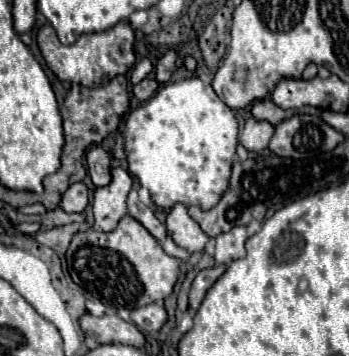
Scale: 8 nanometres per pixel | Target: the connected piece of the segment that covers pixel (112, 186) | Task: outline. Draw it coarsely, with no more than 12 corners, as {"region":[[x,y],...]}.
{"region":[[113,167],[109,185],[93,193],[95,229],[113,231],[127,213],[133,179]]}

